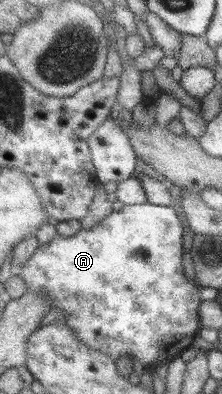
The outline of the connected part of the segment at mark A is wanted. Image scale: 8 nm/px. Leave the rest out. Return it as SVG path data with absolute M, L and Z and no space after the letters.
M147 201L136 205L123 205L117 211L112 210L108 216L105 216L98 224L88 230L80 229L73 236L67 237L58 236L55 233L55 236L49 242L37 245L37 249L29 255L29 259L25 259L25 262L21 263L21 267L17 268L16 273L25 282L26 292L39 292L39 294L43 294L51 300L51 309L55 308L58 311L58 315L65 322L65 326L85 346L89 346L93 350L99 350L101 354L109 356L113 362L118 358L129 358L131 361L136 360L145 369L148 367L154 368L162 360L171 361L183 349L191 345L192 339L195 338L201 328L199 315L197 314L197 306L202 301L199 297L200 287L194 281L185 278L181 267L182 231L181 222L177 219L173 206L157 206L149 204Z

